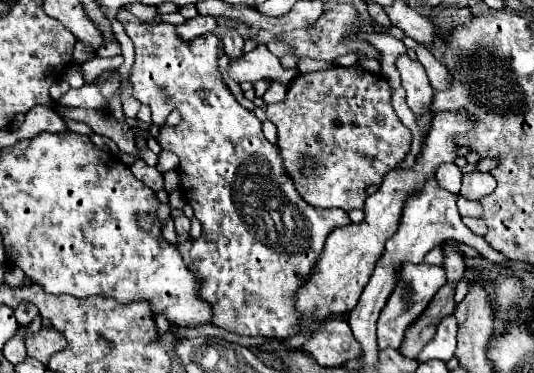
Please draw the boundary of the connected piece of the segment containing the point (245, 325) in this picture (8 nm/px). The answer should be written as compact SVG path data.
M125 24L125 32L135 44L135 62L131 68L133 96L151 108L155 124L165 124L171 110L181 114L177 126L161 126L157 142L163 150L171 150L179 156L183 196L203 226L201 238L193 240L191 260L203 282L201 296L213 306L215 326L241 336L281 340L297 334L293 294L297 294L297 286L309 278L309 270L313 270L313 262L317 262L327 234L349 224L349 214L343 210L317 210L297 194L283 168L277 146L263 136L261 122L223 86L217 64L219 38L213 32L193 38L191 42L179 38L173 24Z

